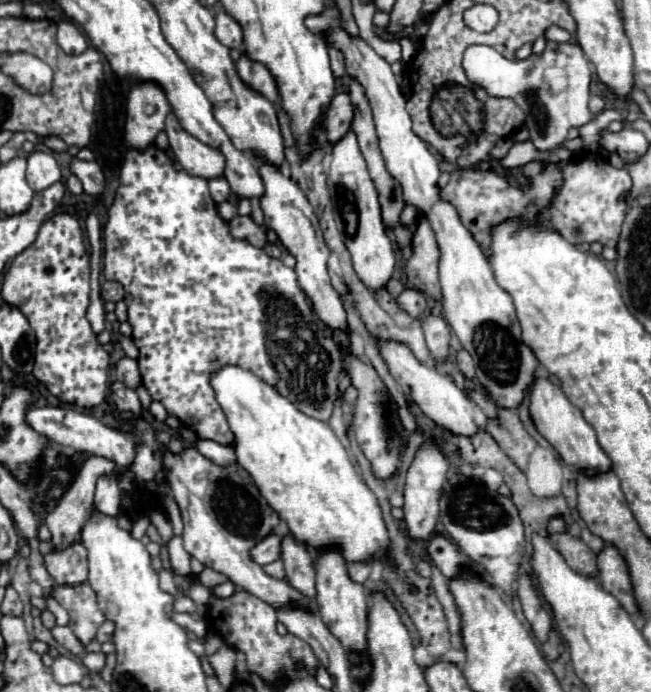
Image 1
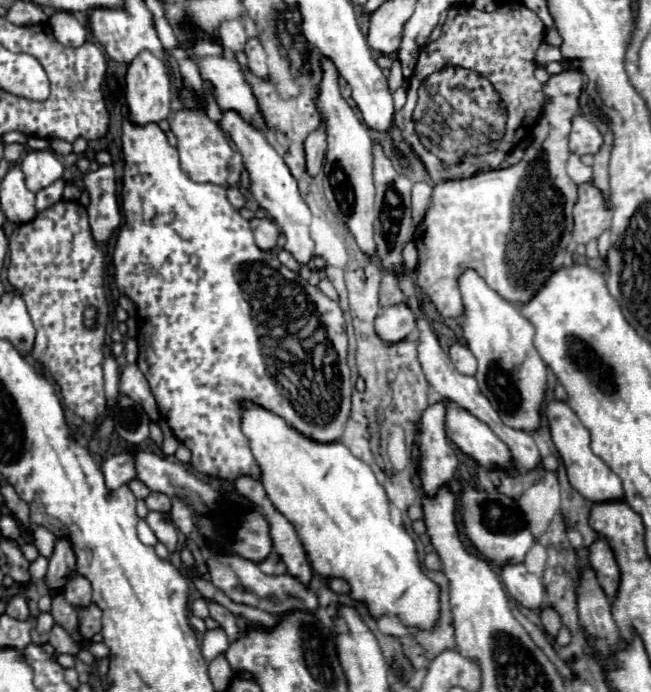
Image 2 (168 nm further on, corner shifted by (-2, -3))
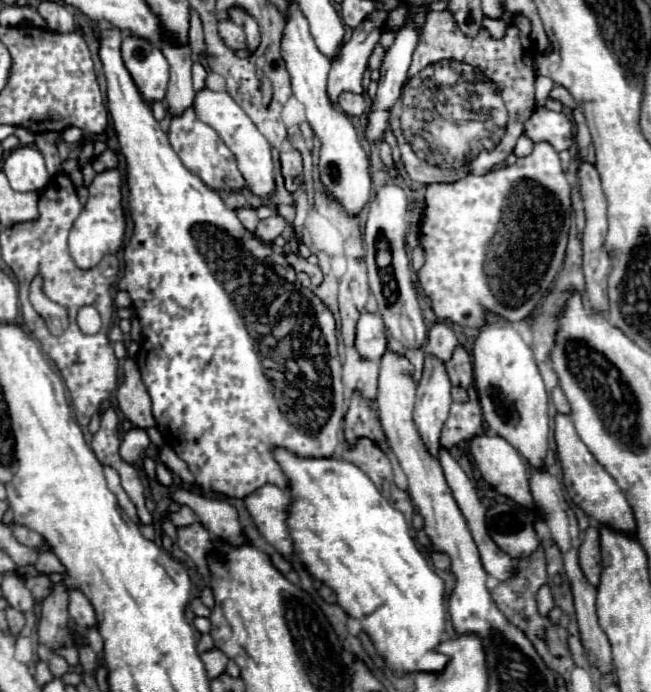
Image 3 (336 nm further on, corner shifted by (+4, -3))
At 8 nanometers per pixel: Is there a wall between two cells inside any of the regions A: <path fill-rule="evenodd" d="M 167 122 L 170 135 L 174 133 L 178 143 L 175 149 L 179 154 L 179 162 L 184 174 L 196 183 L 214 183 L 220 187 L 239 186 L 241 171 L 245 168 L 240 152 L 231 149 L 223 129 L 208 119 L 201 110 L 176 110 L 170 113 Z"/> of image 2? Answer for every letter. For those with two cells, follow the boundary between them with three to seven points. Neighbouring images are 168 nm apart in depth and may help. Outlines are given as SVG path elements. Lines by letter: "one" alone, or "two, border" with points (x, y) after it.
A: one

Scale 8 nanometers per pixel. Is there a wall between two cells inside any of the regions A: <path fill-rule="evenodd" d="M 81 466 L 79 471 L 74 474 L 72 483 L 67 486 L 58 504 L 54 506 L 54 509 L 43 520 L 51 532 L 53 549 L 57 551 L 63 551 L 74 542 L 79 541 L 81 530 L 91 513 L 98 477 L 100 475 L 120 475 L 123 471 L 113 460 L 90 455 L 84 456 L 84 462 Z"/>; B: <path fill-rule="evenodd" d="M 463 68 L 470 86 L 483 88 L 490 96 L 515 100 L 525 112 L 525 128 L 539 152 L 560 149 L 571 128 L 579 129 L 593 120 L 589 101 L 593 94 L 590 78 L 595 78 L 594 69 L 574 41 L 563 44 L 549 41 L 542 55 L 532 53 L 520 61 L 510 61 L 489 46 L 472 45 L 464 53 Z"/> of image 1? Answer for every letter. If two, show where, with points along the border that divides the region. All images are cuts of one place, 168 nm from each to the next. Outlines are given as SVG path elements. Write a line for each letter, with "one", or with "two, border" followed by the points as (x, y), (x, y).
A: one
B: one

